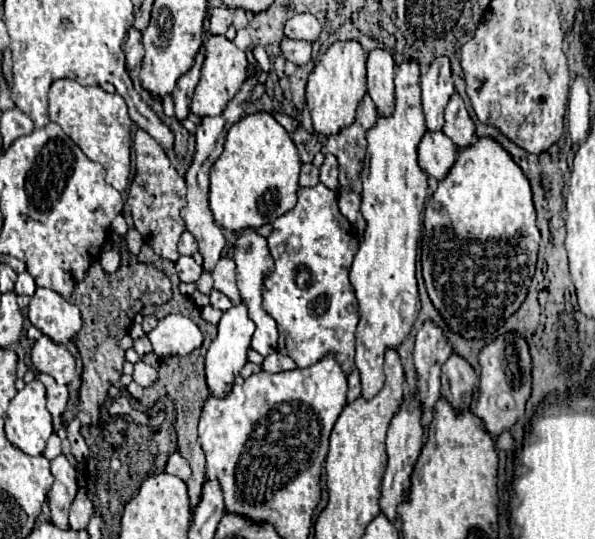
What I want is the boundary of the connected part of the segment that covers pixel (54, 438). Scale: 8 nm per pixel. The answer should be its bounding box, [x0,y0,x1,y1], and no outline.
[44,432,62,460]

